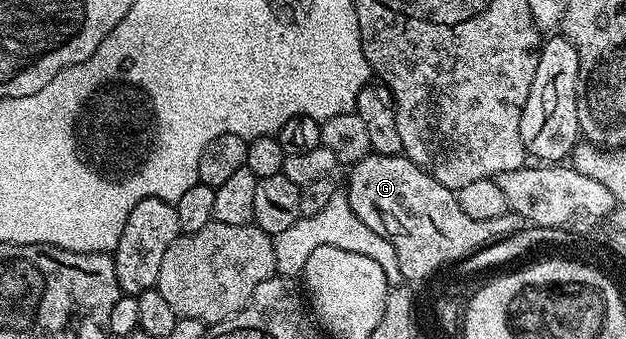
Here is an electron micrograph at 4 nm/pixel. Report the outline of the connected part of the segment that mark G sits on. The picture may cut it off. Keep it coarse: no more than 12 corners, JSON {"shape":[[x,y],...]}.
{"shape":[[404,153],[348,167],[351,212],[421,282],[523,229],[474,220]]}

